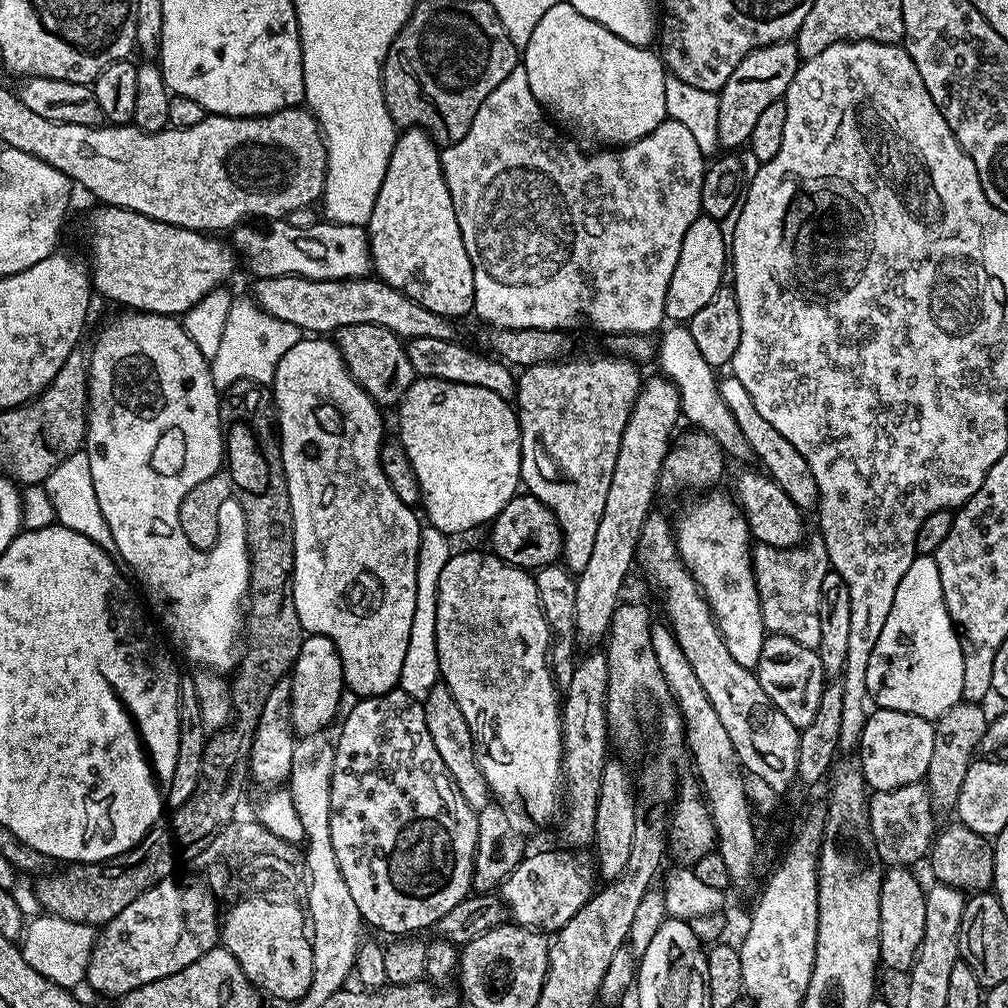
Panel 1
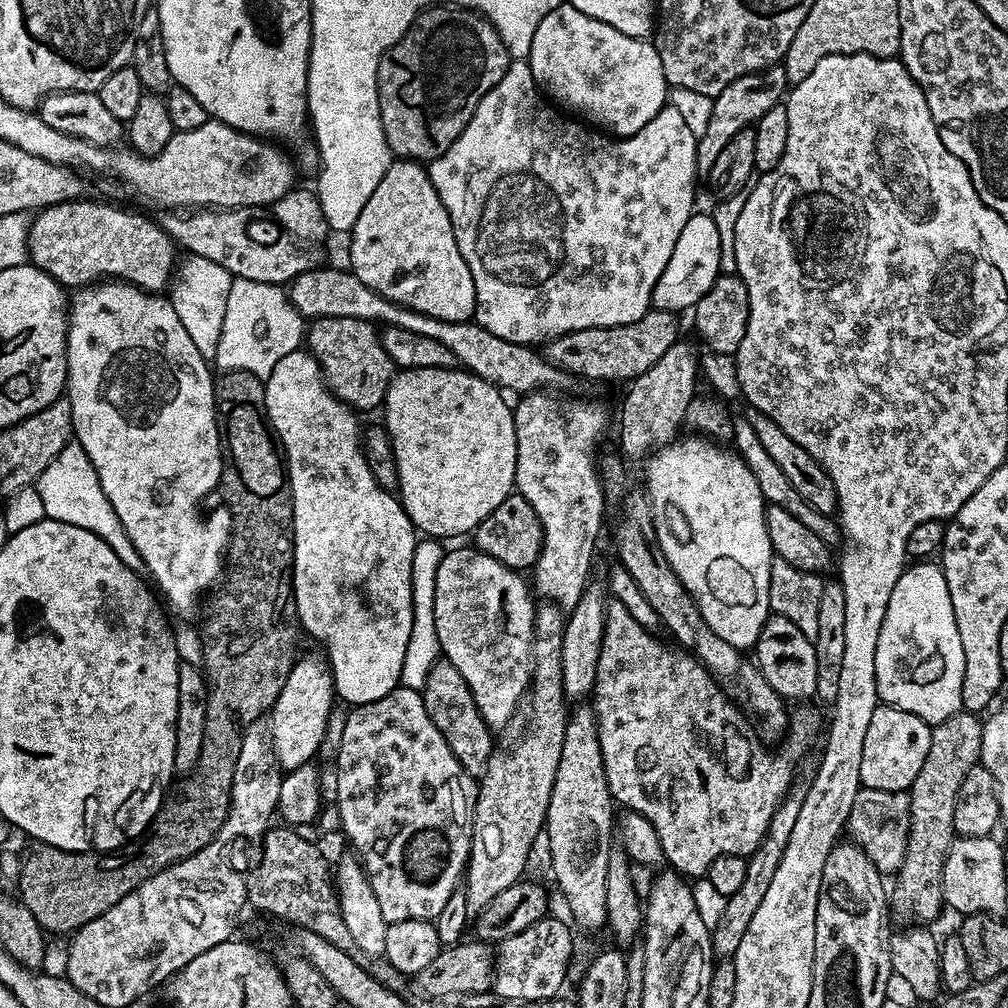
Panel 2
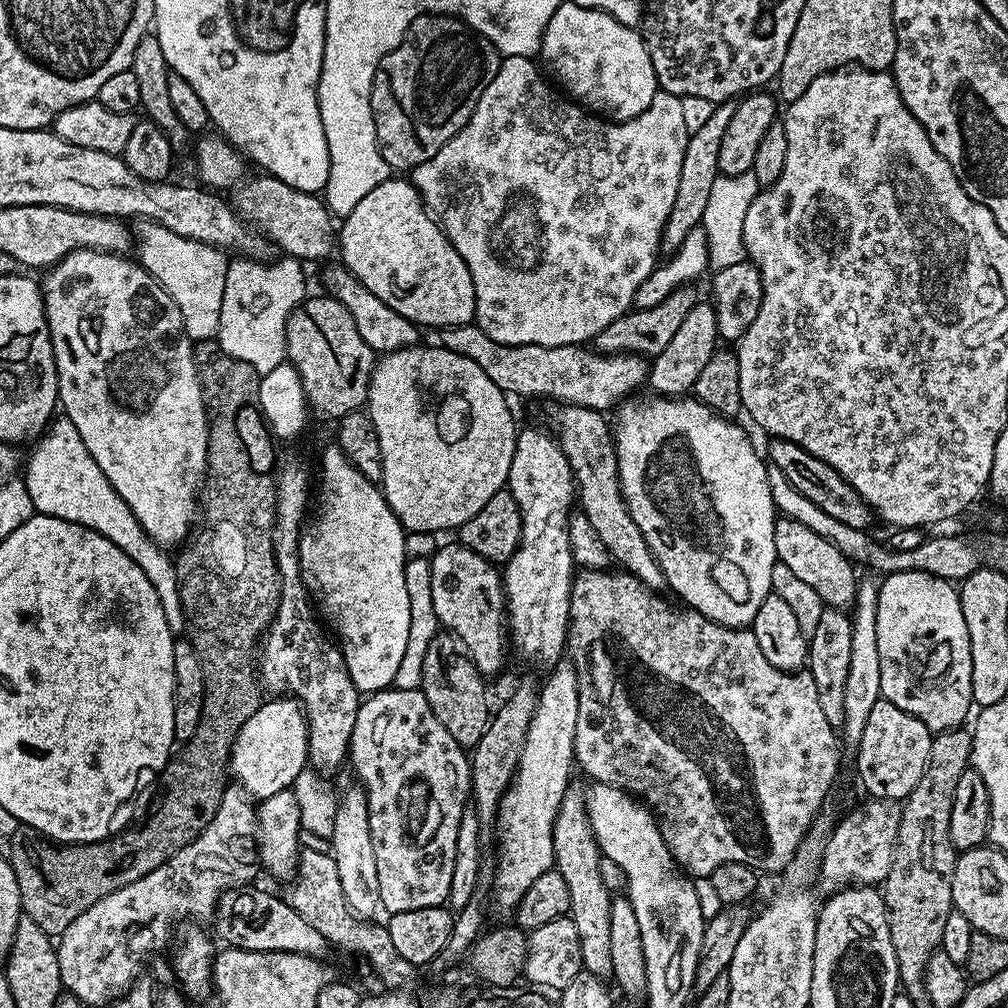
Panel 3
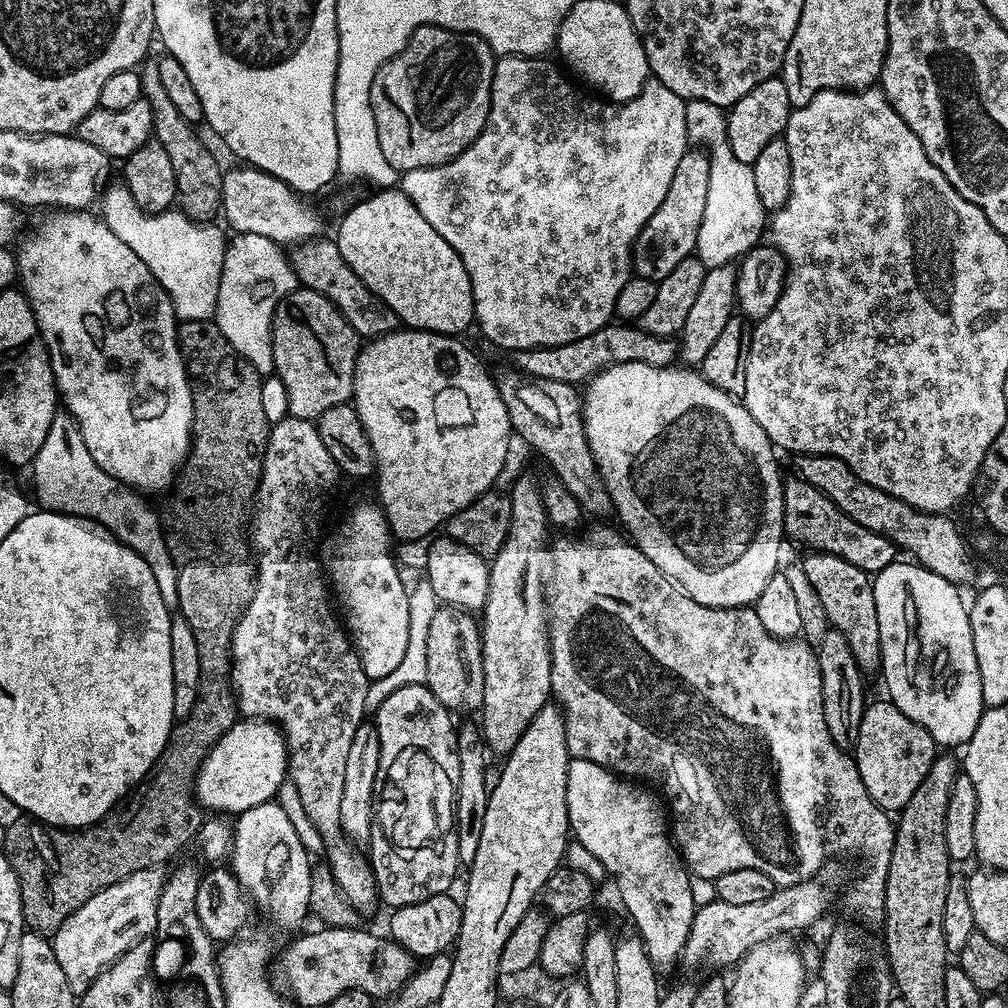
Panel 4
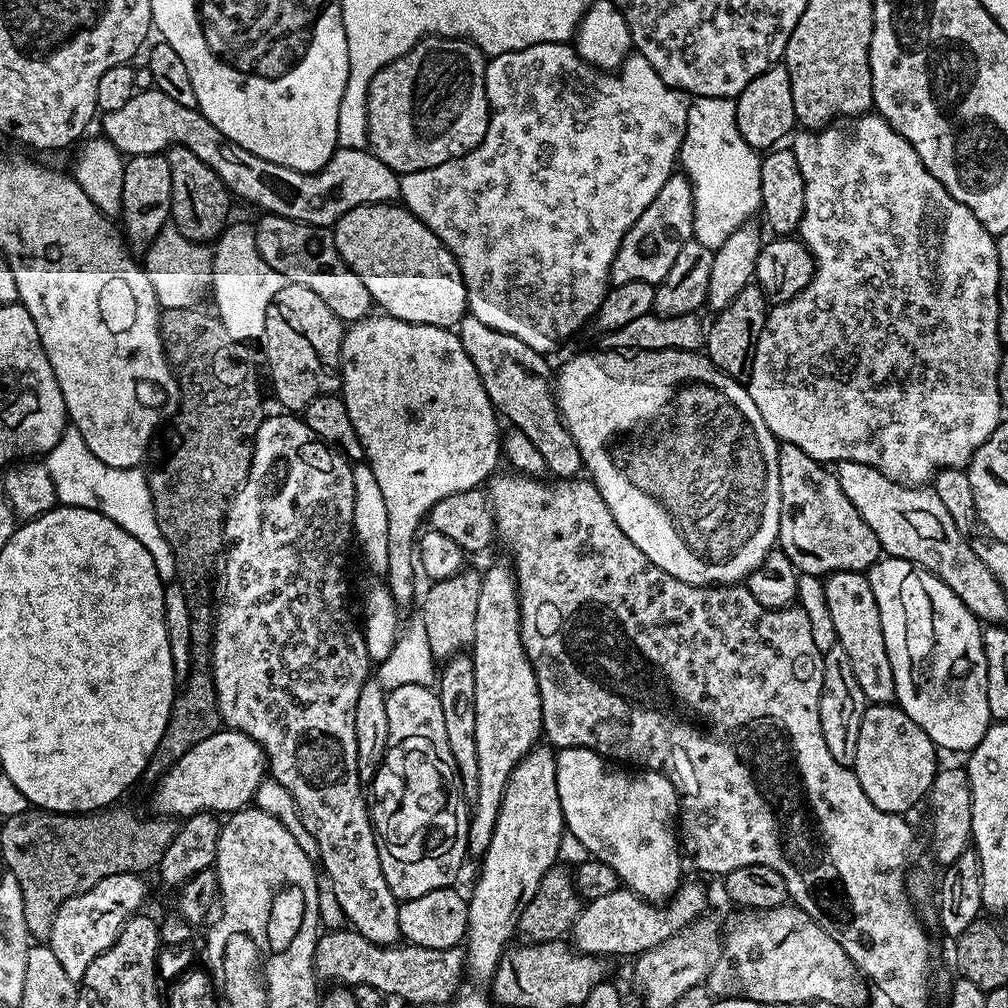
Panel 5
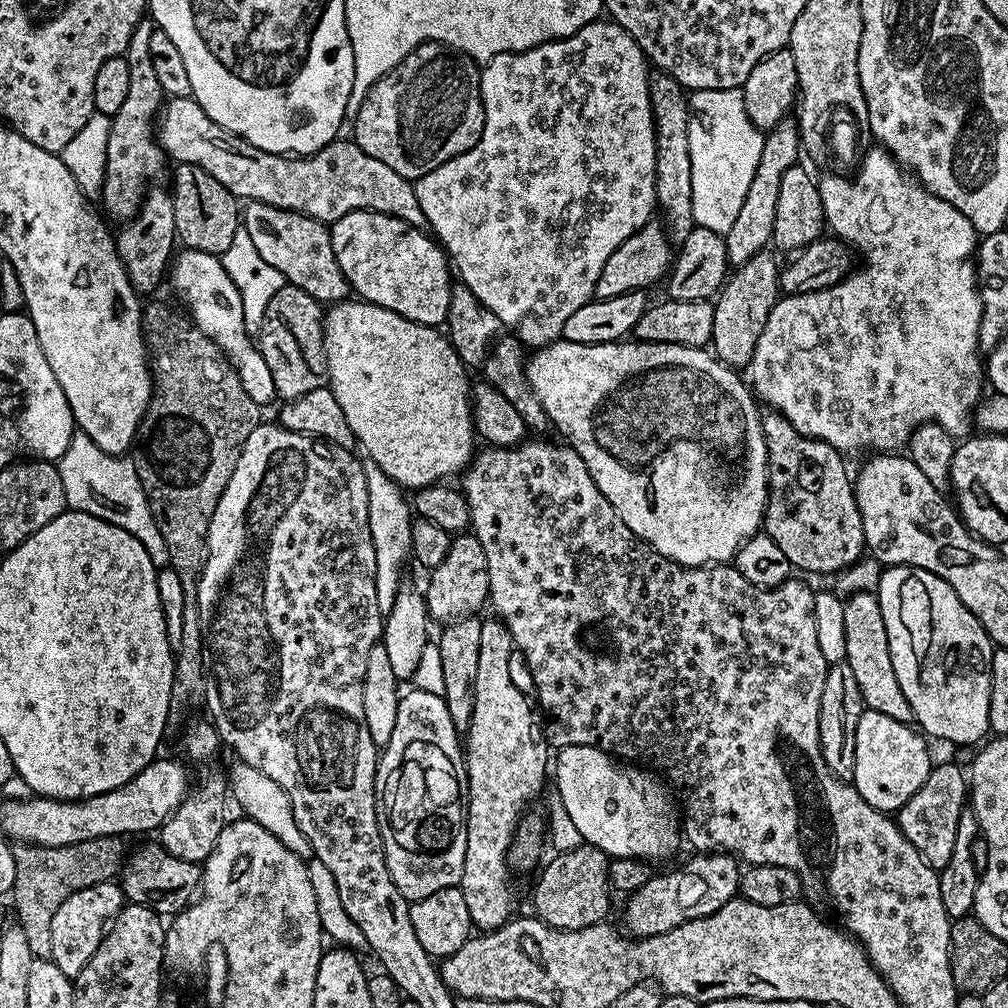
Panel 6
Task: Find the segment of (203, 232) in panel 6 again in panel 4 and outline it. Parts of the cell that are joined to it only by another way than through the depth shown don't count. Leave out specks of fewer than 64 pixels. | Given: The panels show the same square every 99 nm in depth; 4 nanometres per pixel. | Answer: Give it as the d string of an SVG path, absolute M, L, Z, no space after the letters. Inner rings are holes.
M148 63L139 69L143 99L150 102L153 137L165 147L175 170L179 211L186 213L196 223L211 223L221 211L223 169L196 134L197 129L189 124L188 120L182 118L175 105L172 105L158 74L156 63Z

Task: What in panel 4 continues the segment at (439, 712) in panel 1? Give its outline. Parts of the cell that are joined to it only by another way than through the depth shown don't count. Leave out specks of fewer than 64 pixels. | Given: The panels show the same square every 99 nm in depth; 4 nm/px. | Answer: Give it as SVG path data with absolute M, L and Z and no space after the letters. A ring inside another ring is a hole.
M437 607L426 630L426 684L434 698L453 714L483 709L482 646L480 624L475 615L462 608Z

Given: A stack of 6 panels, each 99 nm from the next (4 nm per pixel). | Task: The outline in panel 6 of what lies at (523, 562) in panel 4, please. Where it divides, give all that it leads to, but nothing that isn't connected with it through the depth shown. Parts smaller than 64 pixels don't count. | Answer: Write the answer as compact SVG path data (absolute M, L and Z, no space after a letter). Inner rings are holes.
M485 619L482 623L478 678L472 687L474 714L462 744L468 775L468 829L466 862L462 866L458 886L462 890L462 898L466 898L472 923L480 930L502 927L513 919L517 911L516 892L508 881L508 848L512 845L512 836L516 833L520 817L529 807L527 804L540 791L540 795L545 791L544 775L550 772L550 745L541 717L533 701L528 701L523 690L512 681L512 636L500 619L491 619Z

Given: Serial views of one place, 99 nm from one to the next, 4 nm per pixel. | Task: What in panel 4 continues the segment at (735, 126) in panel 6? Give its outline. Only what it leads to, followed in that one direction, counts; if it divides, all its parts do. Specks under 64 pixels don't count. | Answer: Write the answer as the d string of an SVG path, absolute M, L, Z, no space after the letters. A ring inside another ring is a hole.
M689 100L685 103L686 132L689 141L699 146L708 153L710 162L710 184L707 187L706 210L698 231L695 255L699 256L705 268L717 268L723 264L732 264L739 261L752 248L761 243L760 235L766 232L766 209L762 202L758 202L758 189L754 186L754 174L752 165L746 162L738 162L734 158L734 150L730 150L728 141L728 117L722 114L721 109L713 108L710 102L701 100Z

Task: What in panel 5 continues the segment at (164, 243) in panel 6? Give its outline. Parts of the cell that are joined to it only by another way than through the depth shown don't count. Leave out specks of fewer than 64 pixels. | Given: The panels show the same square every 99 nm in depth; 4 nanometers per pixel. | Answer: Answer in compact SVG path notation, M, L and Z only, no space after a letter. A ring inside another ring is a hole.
M155 152L131 157L124 165L122 182L122 232L133 249L147 250L156 241L162 229L169 227L171 217L171 168L167 155Z

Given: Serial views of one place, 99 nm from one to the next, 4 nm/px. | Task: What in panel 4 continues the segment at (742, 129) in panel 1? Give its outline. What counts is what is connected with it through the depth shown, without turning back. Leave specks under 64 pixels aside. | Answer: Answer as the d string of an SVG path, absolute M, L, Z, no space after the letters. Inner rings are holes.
M689 148L674 170L673 181L662 203L654 215L639 232L632 248L633 273L639 279L658 282L666 278L674 267L678 266L695 251L698 231L706 210L707 187L710 184L710 162L708 153L700 148Z

